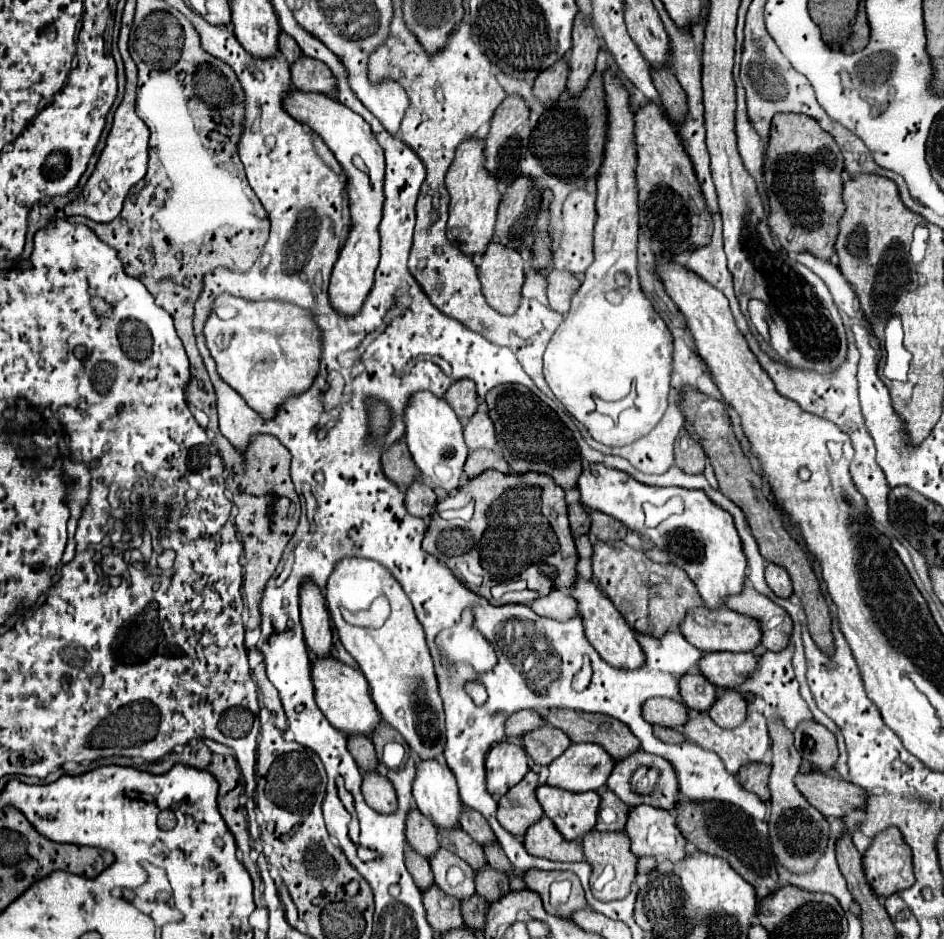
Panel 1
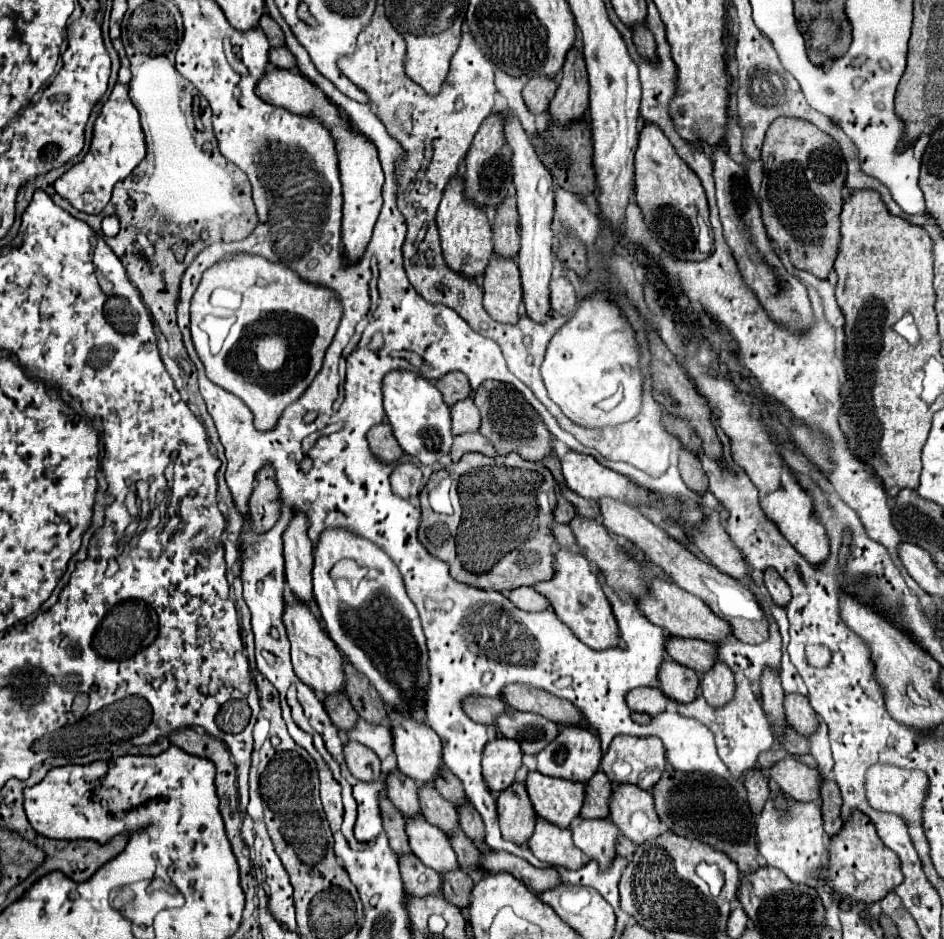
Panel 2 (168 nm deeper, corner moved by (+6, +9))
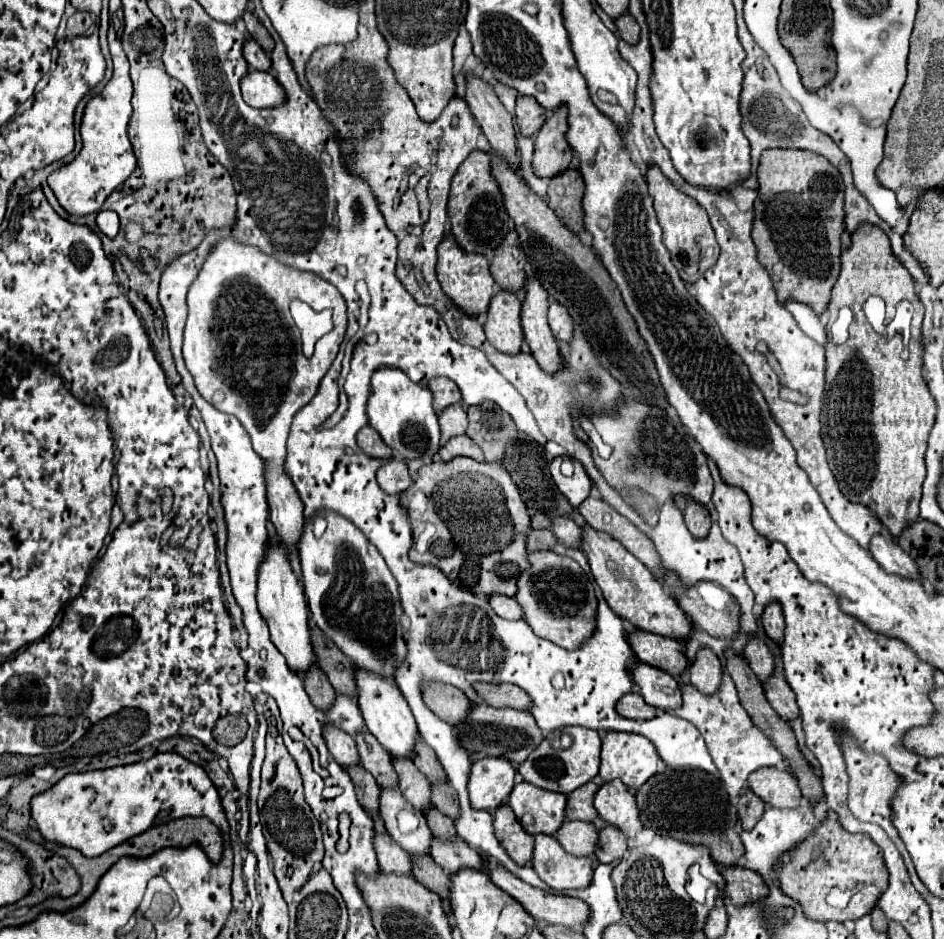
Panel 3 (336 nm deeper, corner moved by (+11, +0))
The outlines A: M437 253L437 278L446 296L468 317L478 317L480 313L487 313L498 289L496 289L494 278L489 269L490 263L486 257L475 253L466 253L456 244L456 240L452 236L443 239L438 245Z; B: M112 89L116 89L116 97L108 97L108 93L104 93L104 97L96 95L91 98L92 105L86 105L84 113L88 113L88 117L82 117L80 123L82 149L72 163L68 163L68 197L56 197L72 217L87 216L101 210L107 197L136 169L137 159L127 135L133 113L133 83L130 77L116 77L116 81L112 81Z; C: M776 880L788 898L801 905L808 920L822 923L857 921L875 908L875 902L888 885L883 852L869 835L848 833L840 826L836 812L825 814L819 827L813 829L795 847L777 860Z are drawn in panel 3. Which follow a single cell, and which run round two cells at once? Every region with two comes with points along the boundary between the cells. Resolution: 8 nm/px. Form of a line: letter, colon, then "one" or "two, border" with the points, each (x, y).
A: one
B: one
C: one

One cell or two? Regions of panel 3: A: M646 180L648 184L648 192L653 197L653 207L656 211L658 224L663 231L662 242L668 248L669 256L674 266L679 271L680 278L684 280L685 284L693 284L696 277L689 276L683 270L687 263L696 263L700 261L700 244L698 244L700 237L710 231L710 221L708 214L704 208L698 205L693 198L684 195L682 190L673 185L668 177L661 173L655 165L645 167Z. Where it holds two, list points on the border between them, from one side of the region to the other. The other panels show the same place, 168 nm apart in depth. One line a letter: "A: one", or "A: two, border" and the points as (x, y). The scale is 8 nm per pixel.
A: one

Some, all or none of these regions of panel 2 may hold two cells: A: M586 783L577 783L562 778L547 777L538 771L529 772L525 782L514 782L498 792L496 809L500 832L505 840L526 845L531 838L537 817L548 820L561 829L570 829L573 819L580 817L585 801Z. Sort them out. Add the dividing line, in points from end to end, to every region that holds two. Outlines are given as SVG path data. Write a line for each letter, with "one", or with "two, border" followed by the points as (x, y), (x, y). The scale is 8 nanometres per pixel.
A: two, border (524, 782), (532, 808), (538, 816)

